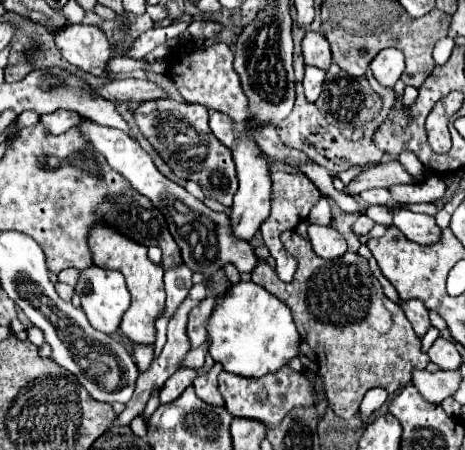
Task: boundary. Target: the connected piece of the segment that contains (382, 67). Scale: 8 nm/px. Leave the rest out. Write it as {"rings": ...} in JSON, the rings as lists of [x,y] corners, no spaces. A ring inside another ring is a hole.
{"rings":[[[382,49],[370,63],[370,69],[380,85],[394,87],[404,73],[404,55],[398,49]]]}

